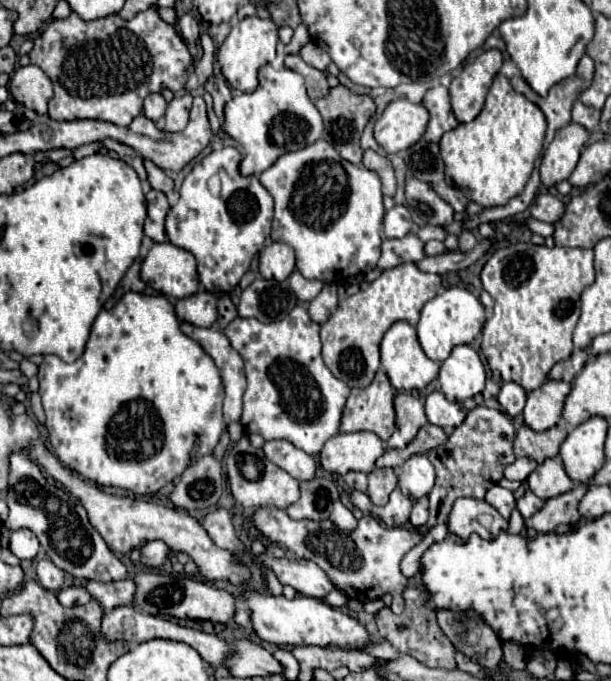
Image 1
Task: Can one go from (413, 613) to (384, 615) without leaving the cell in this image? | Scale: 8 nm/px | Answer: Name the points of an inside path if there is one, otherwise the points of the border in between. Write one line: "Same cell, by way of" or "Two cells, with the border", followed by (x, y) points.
Same cell, by way of (391, 618)

